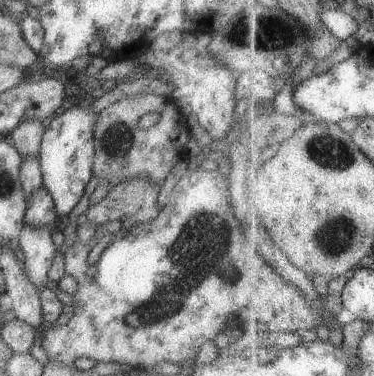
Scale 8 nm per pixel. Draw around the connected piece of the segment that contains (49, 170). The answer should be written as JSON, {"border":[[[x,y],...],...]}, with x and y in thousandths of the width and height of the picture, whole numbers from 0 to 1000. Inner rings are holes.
{"border":[[[201,277],[166,306],[150,309],[123,338],[107,396],[107,447],[118,500],[144,535],[144,553],[158,574],[182,566],[214,540],[227,519],[227,495],[249,471],[246,439],[257,404],[251,338],[265,295]]]}

